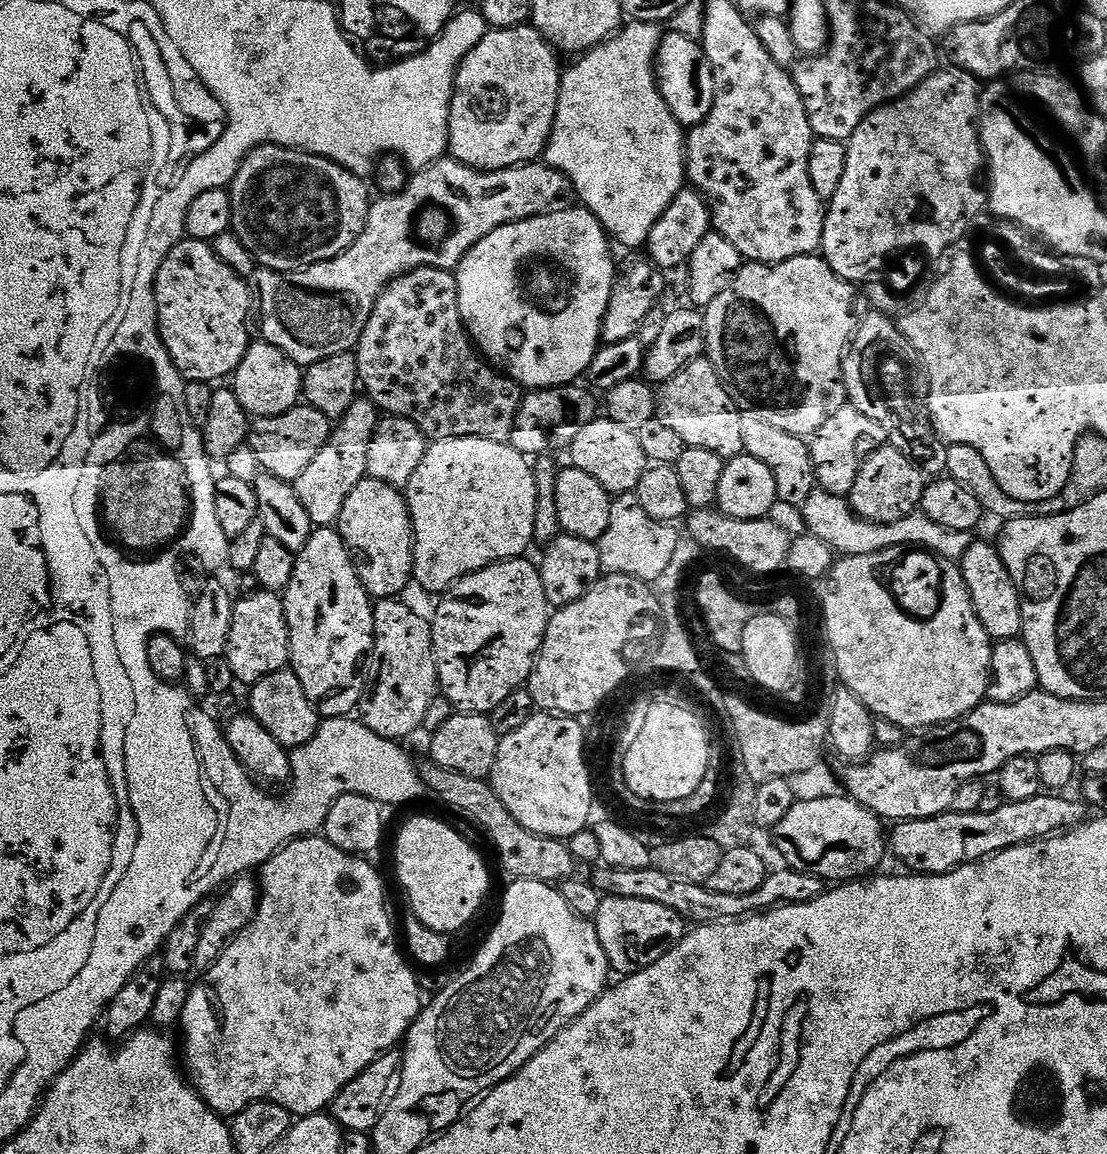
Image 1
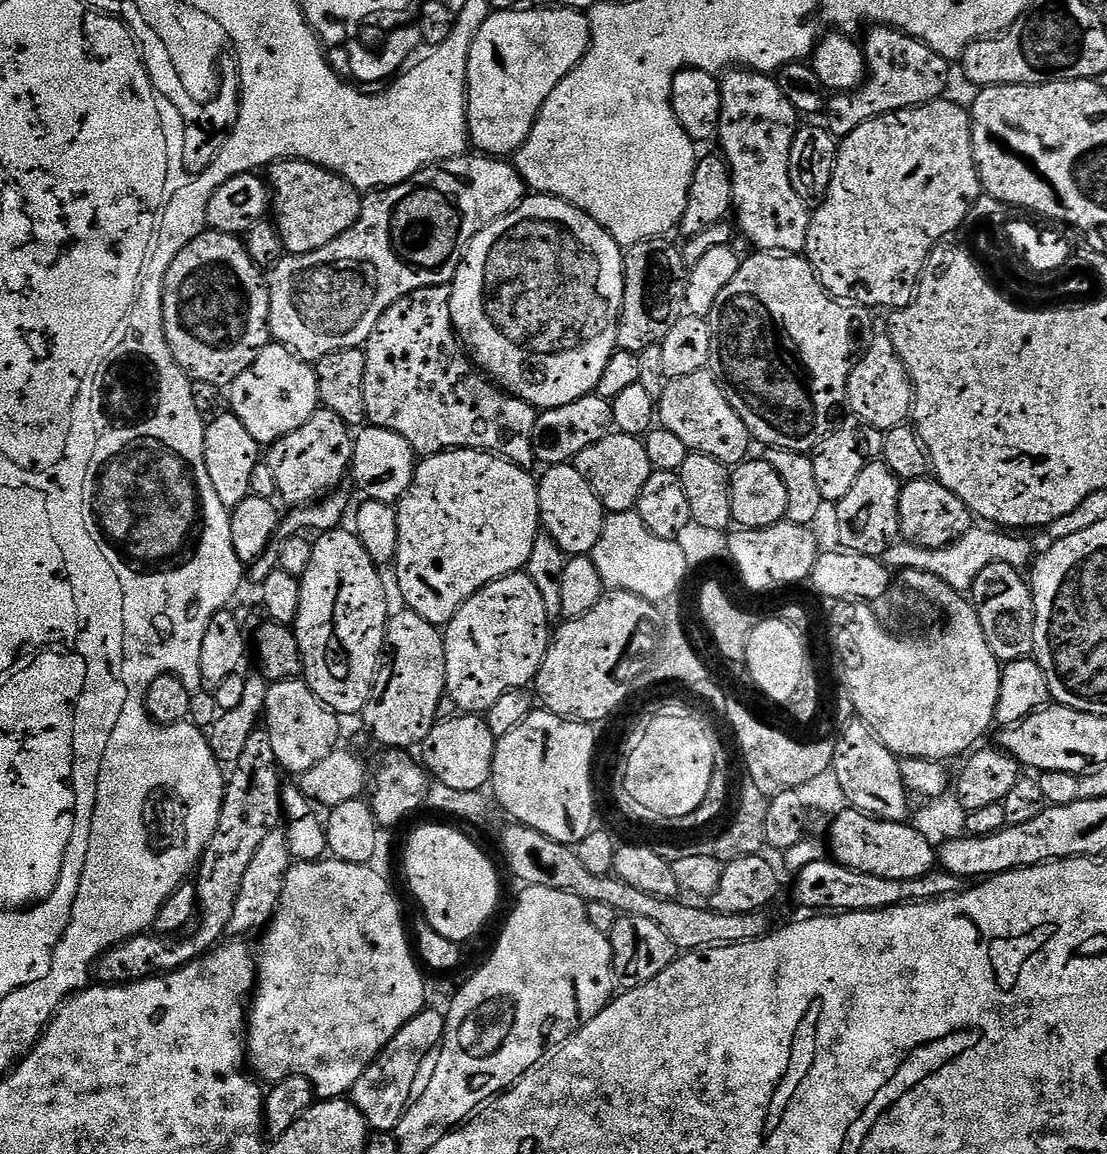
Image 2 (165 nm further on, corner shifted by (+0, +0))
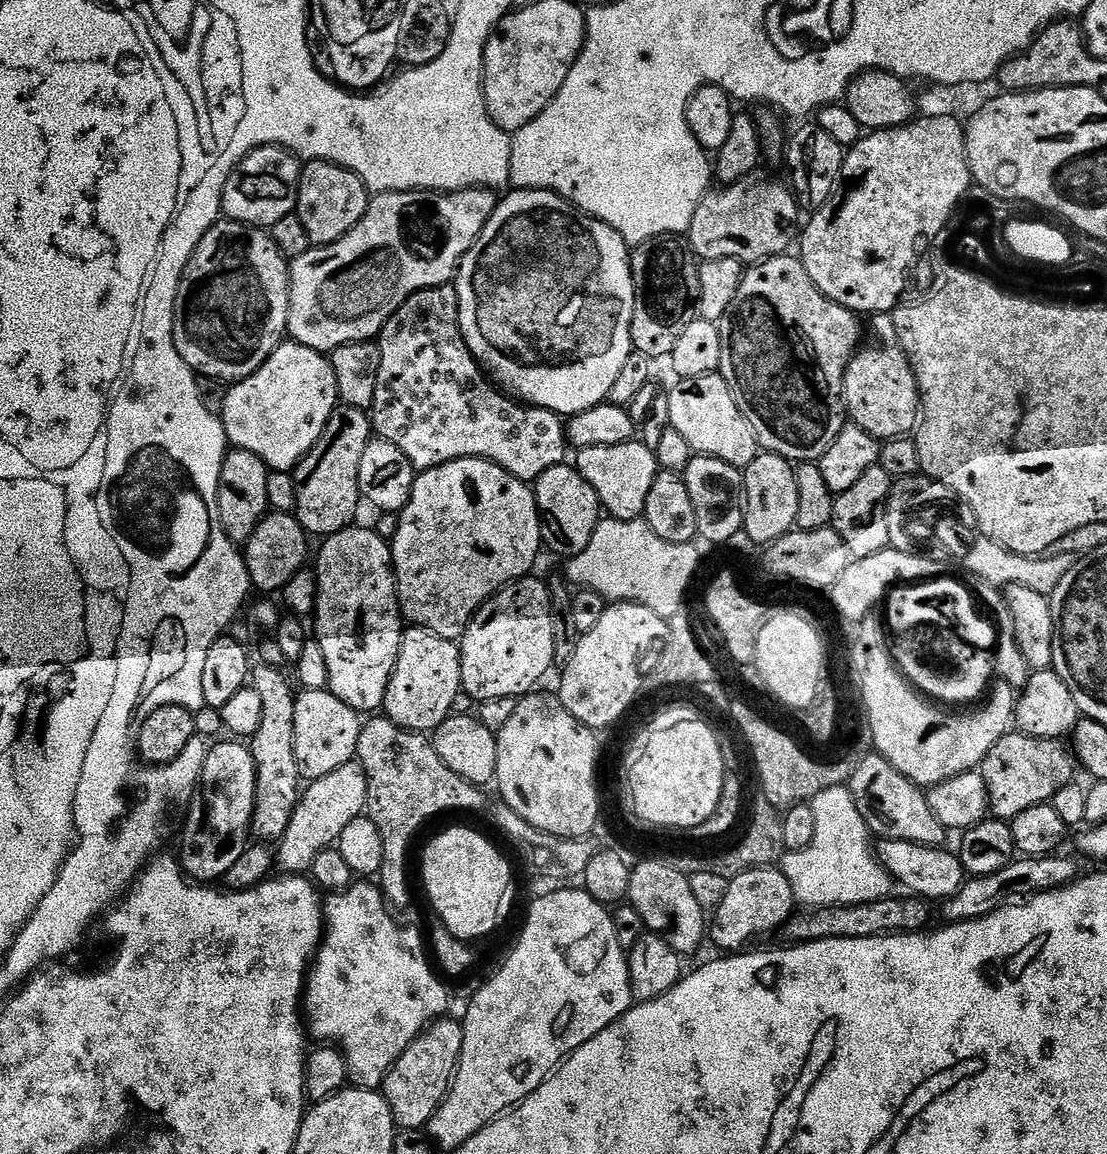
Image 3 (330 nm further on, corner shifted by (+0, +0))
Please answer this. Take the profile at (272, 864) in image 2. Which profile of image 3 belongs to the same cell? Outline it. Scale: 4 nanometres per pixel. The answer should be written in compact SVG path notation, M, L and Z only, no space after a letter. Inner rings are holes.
M357 759L346 762L346 766L338 766L338 770L326 774L326 778L311 781L307 787L301 791L290 826L286 826L286 834L282 834L274 848L275 867L280 867L279 871L284 874L311 873L314 858L318 858L322 850L333 847L342 830L365 815L368 806L366 770L362 770Z

